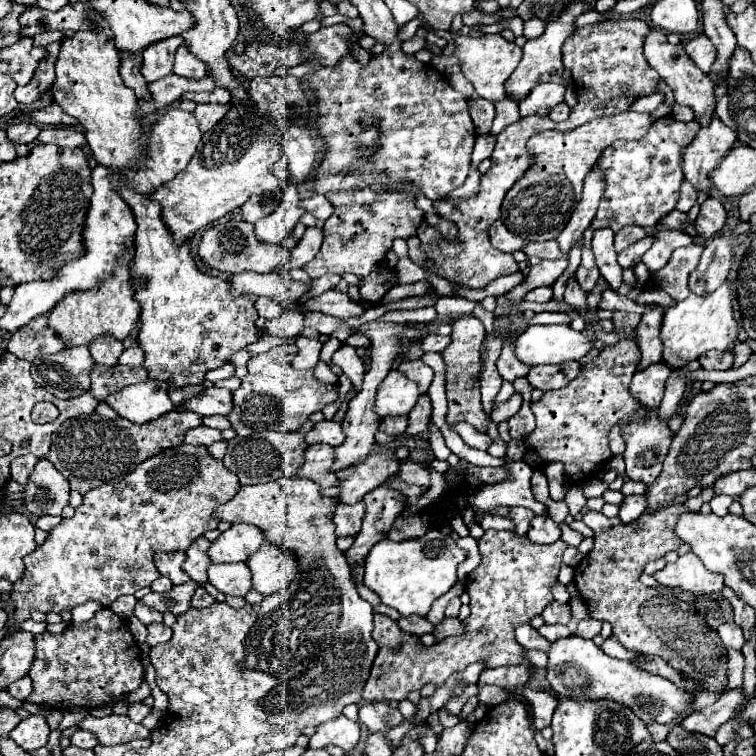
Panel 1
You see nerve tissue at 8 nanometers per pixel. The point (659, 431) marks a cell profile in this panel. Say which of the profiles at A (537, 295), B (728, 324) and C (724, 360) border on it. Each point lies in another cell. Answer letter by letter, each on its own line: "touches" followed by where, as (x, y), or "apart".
A: apart
B: apart
C: apart

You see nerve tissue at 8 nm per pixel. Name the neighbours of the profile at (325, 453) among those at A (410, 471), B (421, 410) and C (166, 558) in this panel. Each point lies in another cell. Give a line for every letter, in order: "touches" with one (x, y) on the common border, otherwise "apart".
A: apart
B: apart
C: apart

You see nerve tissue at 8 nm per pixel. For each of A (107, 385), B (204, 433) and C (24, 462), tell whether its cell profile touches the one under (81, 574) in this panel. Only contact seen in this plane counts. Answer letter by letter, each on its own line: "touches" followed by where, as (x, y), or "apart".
A: apart
B: touches (195, 445)
C: apart

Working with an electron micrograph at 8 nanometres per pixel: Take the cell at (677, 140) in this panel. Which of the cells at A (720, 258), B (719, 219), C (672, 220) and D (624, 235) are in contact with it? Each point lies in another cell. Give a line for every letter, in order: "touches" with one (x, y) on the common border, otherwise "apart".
A: apart
B: apart
C: touches (665, 215)
D: touches (633, 224)

